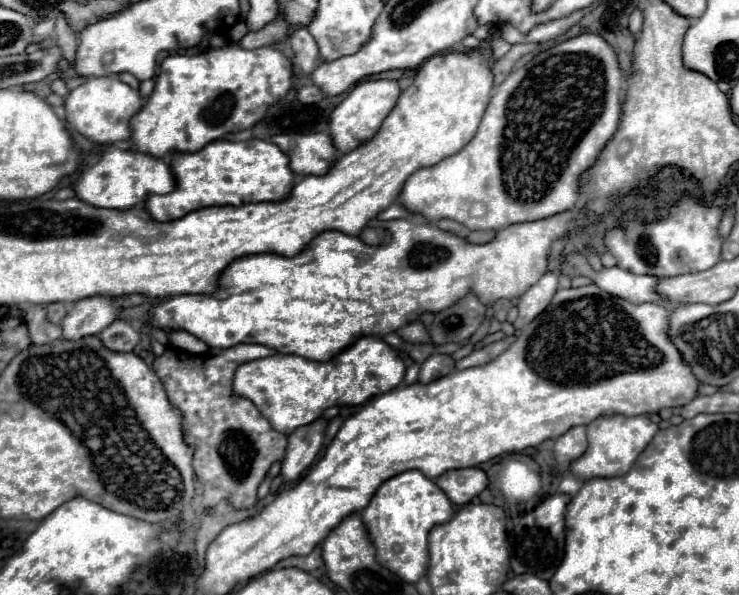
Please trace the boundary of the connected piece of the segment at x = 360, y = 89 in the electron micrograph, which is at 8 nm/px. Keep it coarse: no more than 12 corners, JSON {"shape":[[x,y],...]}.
{"shape":[[364,80],[330,112],[336,154],[370,140],[396,106],[394,80]]}

